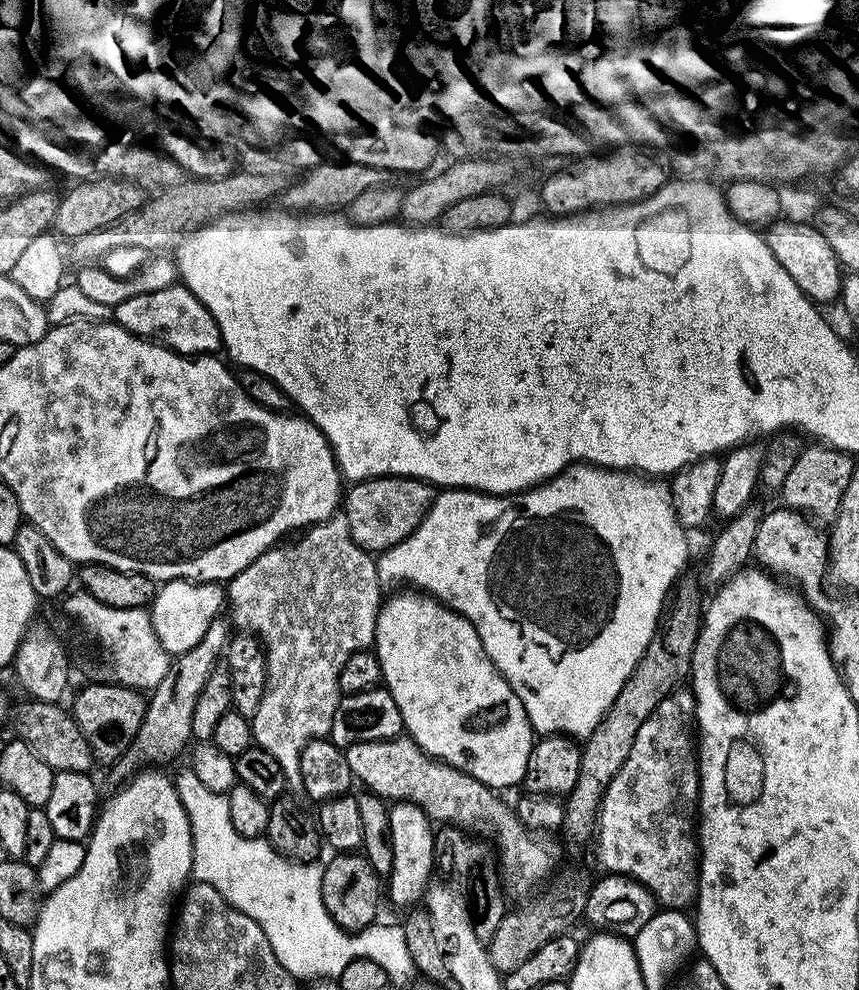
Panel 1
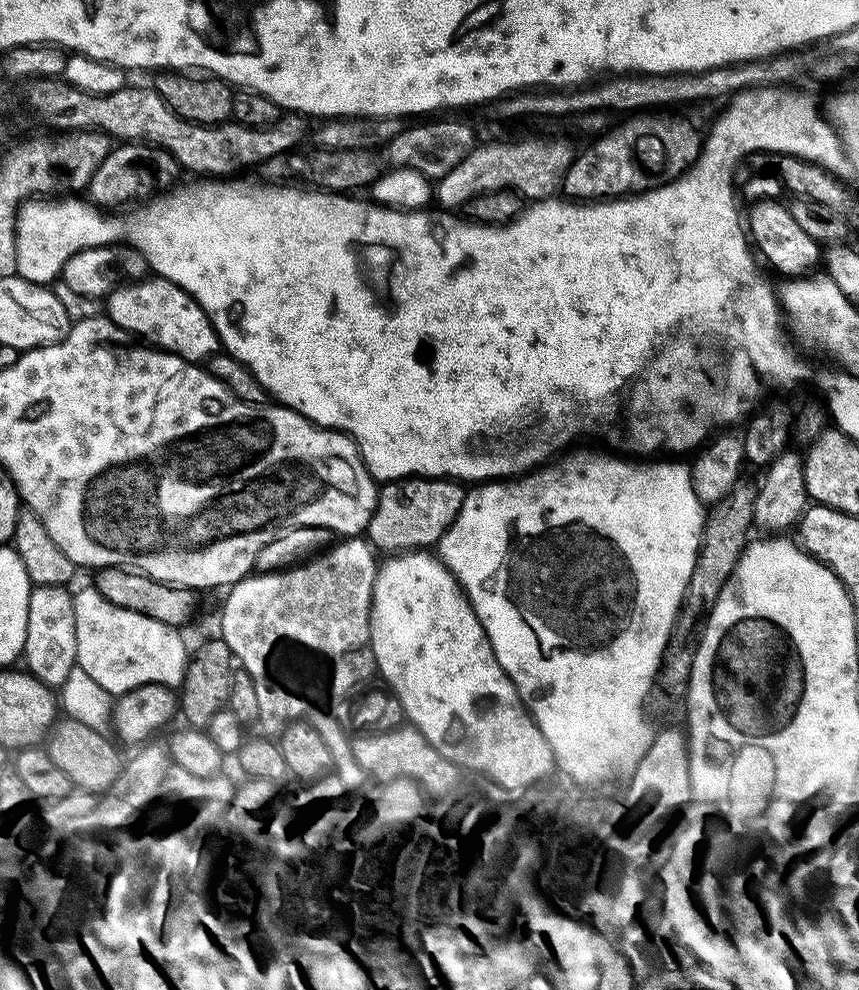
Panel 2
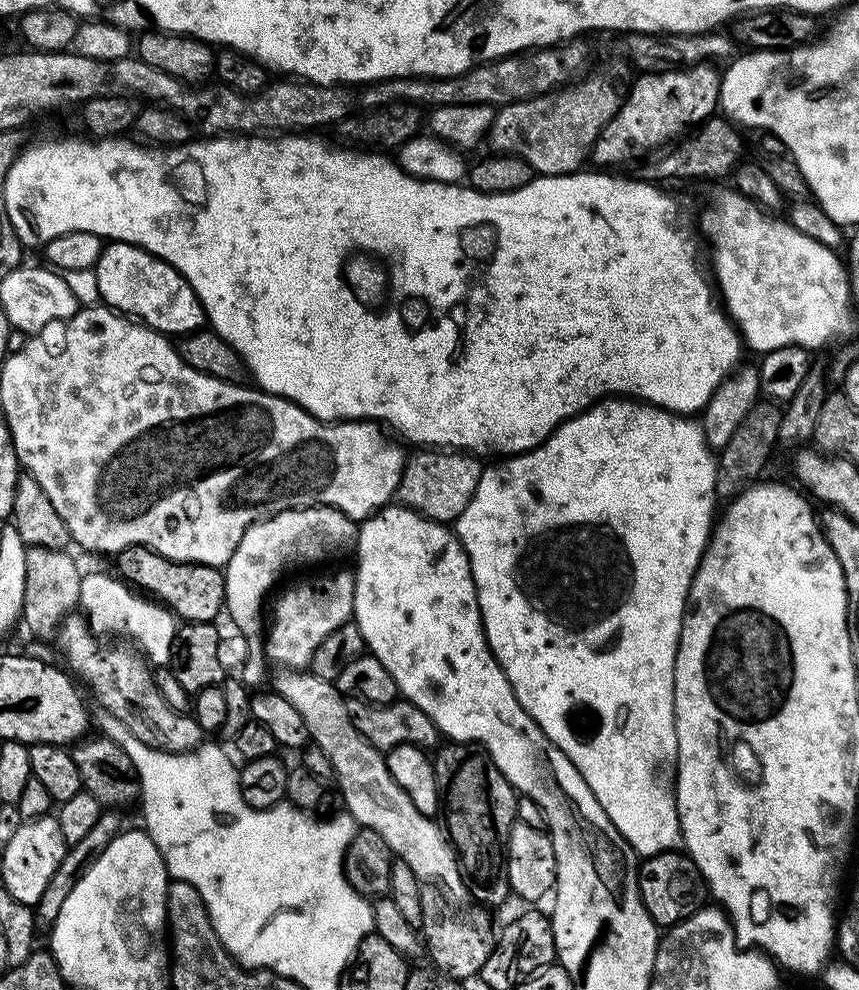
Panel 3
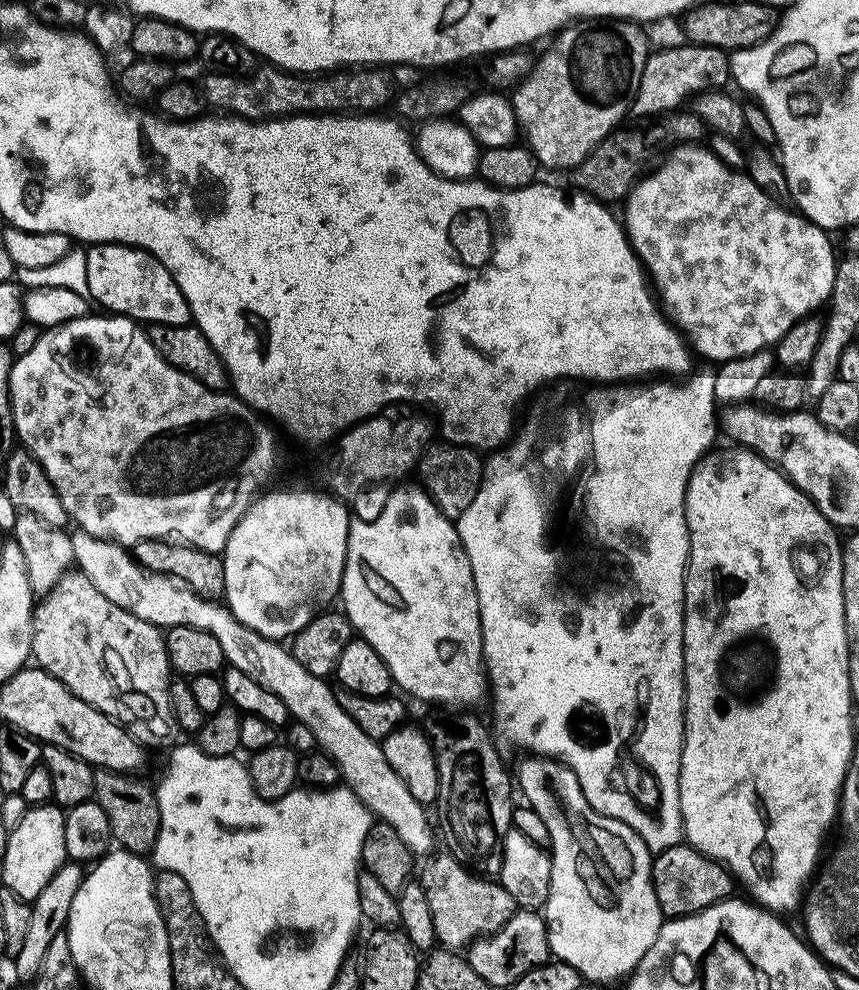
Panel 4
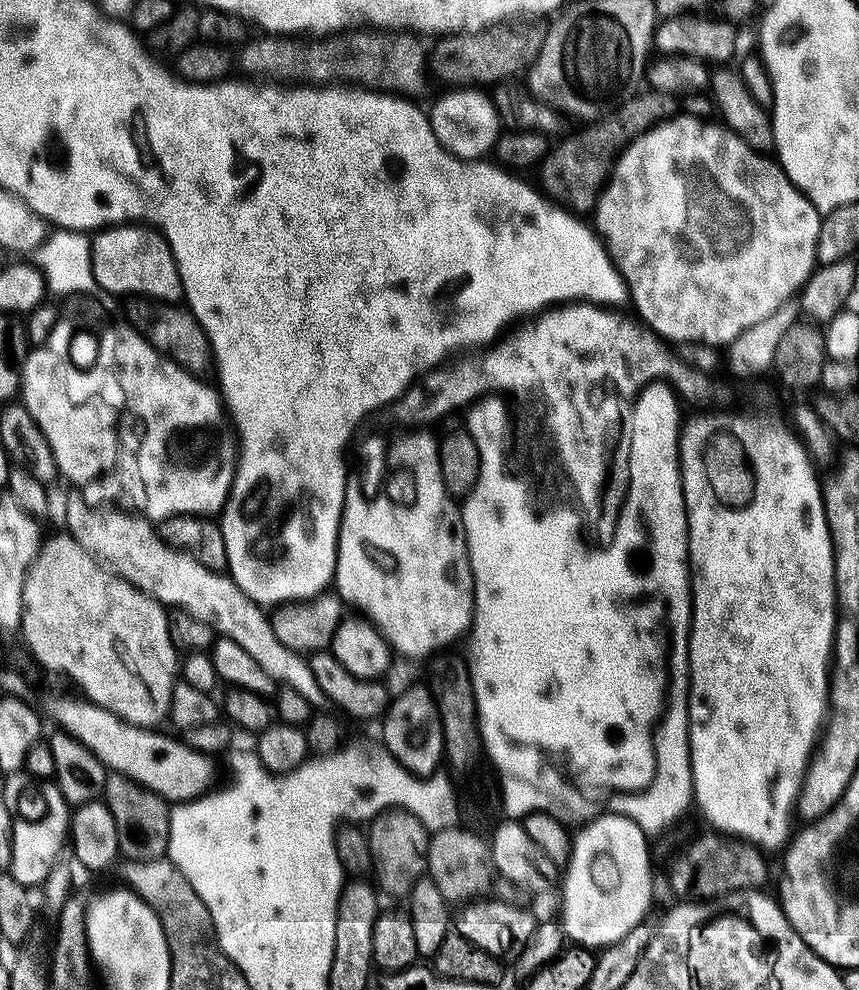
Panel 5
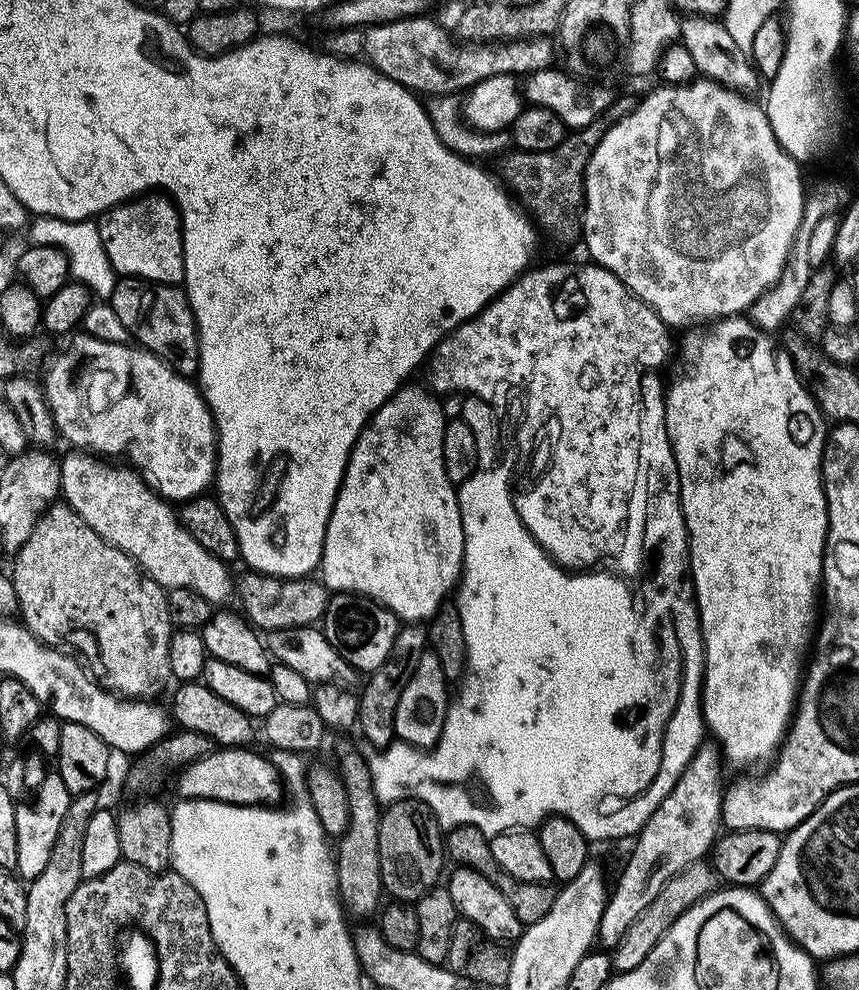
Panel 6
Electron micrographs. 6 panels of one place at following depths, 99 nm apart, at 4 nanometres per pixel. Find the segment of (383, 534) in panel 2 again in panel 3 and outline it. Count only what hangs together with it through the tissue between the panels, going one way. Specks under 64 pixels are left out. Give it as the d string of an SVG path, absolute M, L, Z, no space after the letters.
M416 450L404 461L404 473L396 488L395 499L405 508L427 516L429 520L455 522L470 506L482 475L482 464L475 455L463 450Z

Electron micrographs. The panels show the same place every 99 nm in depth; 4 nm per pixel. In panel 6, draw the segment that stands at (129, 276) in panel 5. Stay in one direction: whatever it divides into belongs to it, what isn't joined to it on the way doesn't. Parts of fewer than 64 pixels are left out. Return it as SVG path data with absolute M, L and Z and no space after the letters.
M145 194L111 208L99 221L102 246L112 269L121 277L136 276L140 280L152 280L155 284L179 285L184 279L184 232L180 228L180 211L164 194Z

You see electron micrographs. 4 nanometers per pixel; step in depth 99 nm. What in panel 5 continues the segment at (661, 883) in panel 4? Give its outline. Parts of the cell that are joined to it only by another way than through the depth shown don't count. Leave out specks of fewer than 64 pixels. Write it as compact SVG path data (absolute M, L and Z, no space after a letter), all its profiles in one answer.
M708 834L692 840L668 864L668 888L684 902L707 902L731 892L760 890L768 880L765 853L735 836Z

